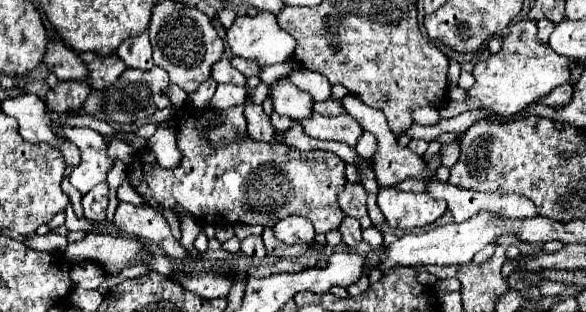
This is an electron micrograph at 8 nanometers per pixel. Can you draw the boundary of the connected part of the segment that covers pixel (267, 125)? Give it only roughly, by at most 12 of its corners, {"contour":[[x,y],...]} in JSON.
{"contour":[[245,98],[245,118],[253,140],[271,142],[275,132],[263,106]]}

